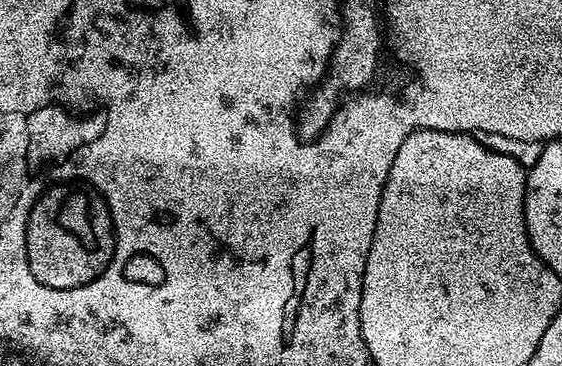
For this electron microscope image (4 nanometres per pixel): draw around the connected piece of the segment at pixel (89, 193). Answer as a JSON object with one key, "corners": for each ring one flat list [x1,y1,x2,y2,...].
{"corners":[[75,184,48,185,29,212,25,248,27,263,33,276,49,288,58,290,81,288,94,278,100,278,102,274,108,273,111,257,115,251,115,223,111,221,111,210,107,207,107,201,91,188,80,188]]}

